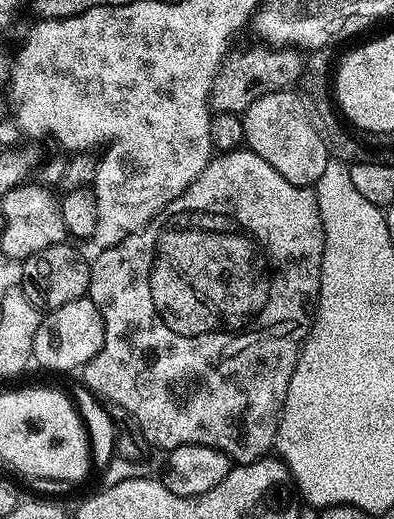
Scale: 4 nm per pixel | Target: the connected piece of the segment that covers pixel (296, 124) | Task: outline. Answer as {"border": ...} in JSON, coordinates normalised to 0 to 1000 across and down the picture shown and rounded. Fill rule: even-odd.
{"border":[[[744,173],[668,181],[668,189],[647,189],[637,204],[627,204],[612,224],[619,283],[629,291],[657,297],[668,312],[698,320],[728,351],[761,362],[794,362],[820,343],[820,328],[840,304],[830,281],[820,281],[820,266],[792,243],[777,195],[754,187]]]}

